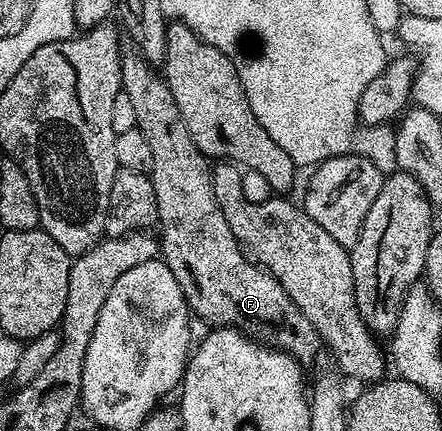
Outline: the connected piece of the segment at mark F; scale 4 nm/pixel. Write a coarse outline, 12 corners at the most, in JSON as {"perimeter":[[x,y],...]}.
{"perimeter":[[138,51],[122,91],[153,153],[161,258],[192,316],[301,365],[321,351],[239,247],[167,80]]}

